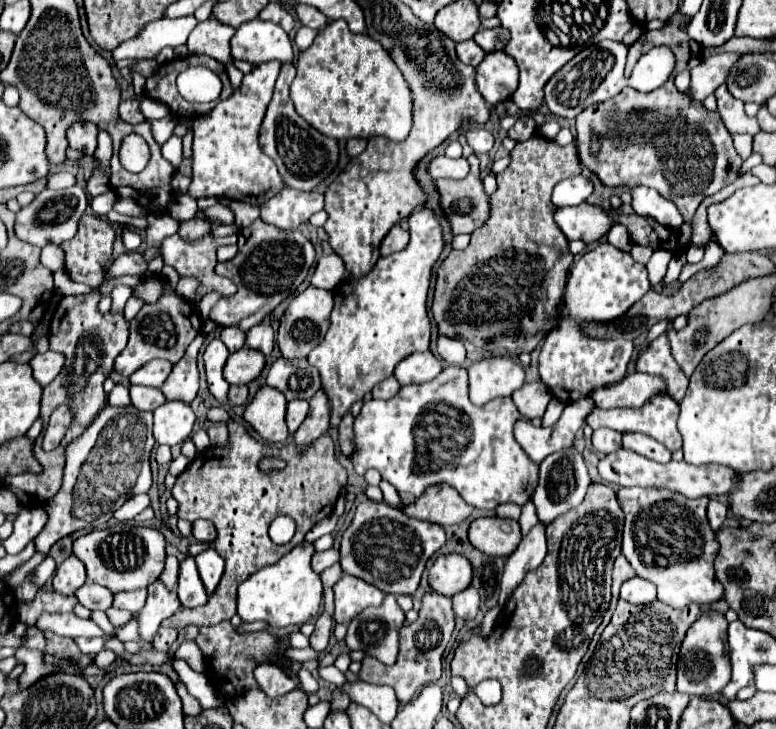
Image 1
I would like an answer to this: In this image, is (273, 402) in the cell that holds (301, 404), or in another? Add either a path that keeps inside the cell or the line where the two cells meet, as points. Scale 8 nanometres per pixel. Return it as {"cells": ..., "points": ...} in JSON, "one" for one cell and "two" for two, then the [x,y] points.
{"cells":"two","points":[[288,402],[286,408],[286,424],[291,435]]}

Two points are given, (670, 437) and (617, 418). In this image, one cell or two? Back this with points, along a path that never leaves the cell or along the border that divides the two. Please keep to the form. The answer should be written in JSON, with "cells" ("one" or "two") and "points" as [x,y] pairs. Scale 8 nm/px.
{"cells":"one","points":[[643,419]]}

